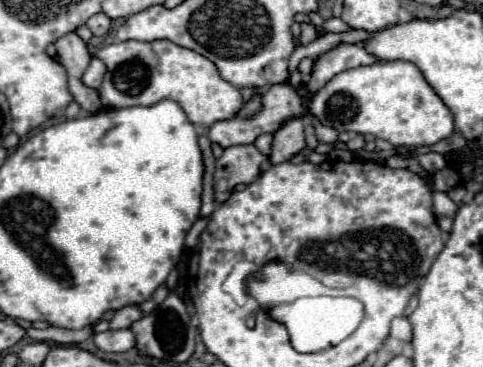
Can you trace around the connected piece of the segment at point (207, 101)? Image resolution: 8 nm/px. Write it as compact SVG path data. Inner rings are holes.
M169 40L117 42L99 48L95 56L107 66L107 74L99 86L101 104L105 110L153 106L161 100L173 100L183 108L193 124L209 128L213 122L233 118L243 108L241 90L225 82L211 60Z

